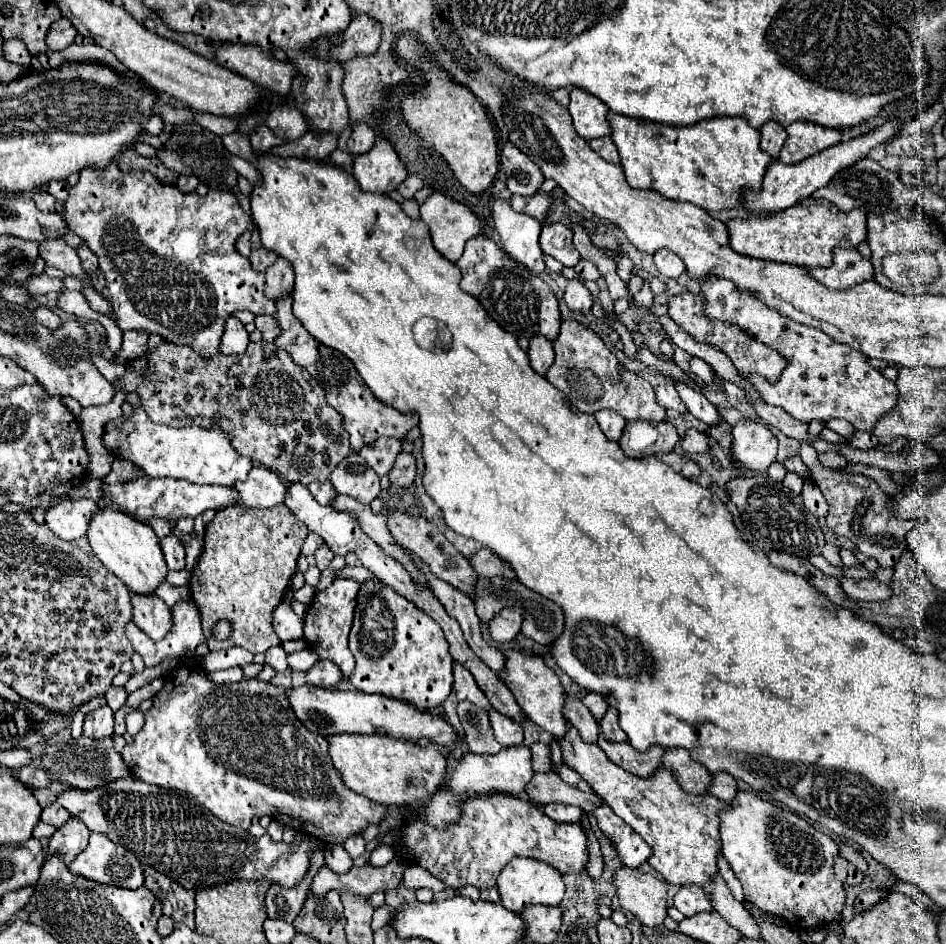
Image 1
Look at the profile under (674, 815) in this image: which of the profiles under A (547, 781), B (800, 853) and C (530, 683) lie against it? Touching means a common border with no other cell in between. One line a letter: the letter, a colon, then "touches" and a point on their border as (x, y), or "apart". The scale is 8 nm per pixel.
A: touches (600, 796)
B: touches (719, 829)
C: touches (566, 731)

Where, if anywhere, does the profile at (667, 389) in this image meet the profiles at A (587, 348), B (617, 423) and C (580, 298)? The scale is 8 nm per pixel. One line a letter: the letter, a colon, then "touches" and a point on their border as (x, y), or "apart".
A: touches (656, 400)
B: apart
C: apart

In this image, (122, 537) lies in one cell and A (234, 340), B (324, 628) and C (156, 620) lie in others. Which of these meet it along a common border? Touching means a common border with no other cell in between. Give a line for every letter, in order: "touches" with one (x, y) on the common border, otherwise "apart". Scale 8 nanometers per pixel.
A: apart
B: apart
C: touches (141, 593)

